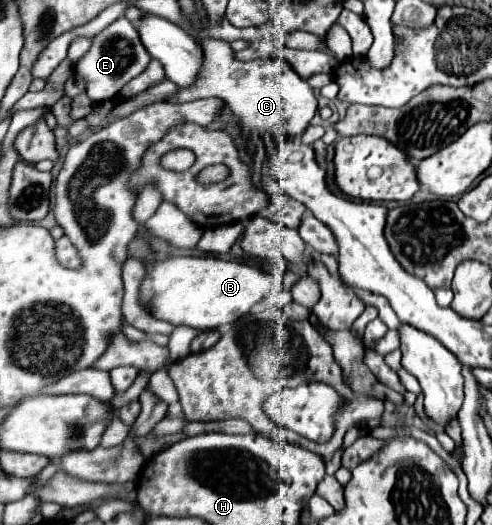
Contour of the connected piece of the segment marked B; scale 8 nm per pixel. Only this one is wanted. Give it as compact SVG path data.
M172 257L152 263L152 273L148 265L148 275L140 289L140 301L158 319L208 331L238 321L252 305L280 289L282 279L246 263L224 261L218 257Z

